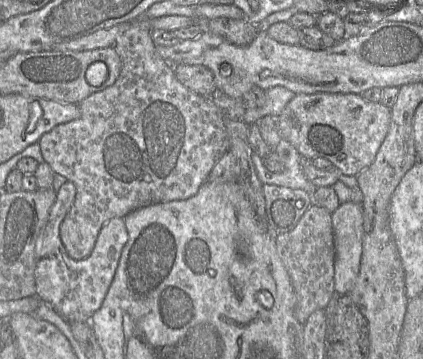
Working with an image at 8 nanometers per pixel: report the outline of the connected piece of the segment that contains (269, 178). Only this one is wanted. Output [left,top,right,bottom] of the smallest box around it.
[252,139,314,192]

